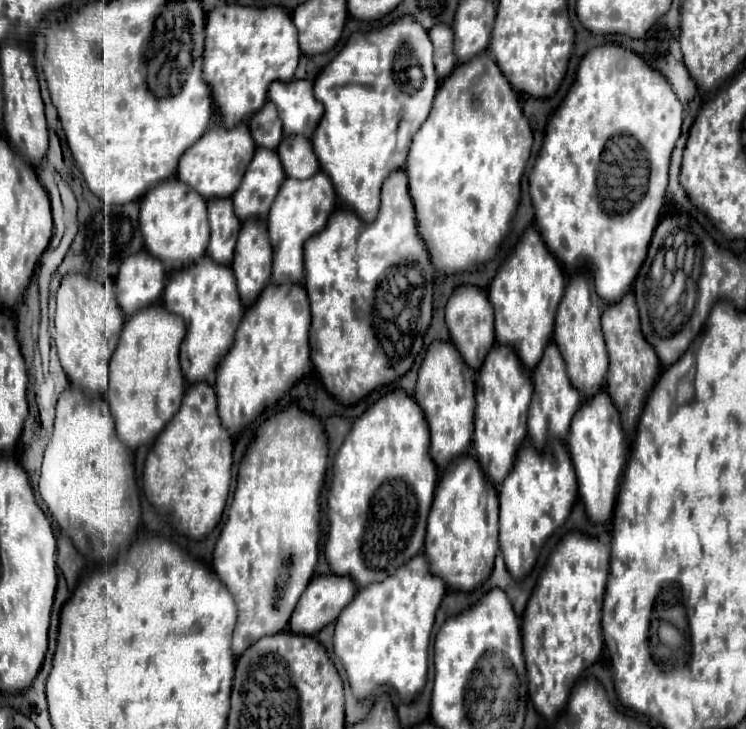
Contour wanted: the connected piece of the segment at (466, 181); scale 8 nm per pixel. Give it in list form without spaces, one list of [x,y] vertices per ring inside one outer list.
[[[489,53],[477,55],[471,63],[455,67],[441,83],[427,121],[413,135],[405,163],[417,231],[427,247],[433,267],[441,275],[469,273],[475,267],[481,269],[497,255],[503,239],[509,235],[511,219],[521,201],[521,177],[529,161],[531,145],[533,133],[529,121],[519,107],[513,87]]]

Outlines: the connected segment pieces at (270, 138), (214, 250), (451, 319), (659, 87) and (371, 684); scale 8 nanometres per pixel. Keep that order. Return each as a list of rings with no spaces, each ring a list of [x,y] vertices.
[[[271,101],[265,103],[265,107],[261,111],[257,111],[249,121],[247,121],[251,135],[255,139],[257,147],[265,147],[265,149],[277,149],[277,145],[281,143],[283,135],[283,123],[279,123],[279,115],[275,111],[275,105]]]
[[[213,199],[211,203],[207,203],[207,213],[211,225],[207,255],[219,265],[231,265],[235,239],[241,227],[239,219],[233,213],[231,199]]]
[[[457,287],[447,301],[445,321],[451,333],[451,341],[455,343],[457,351],[463,355],[463,361],[473,369],[473,373],[479,373],[479,367],[483,365],[487,351],[495,345],[493,307],[487,299],[487,293],[477,287]]]
[[[601,45],[601,47],[593,47],[579,63],[577,69],[577,79],[575,85],[571,87],[571,91],[567,93],[567,97],[563,99],[563,103],[559,105],[559,109],[551,115],[547,131],[545,131],[545,139],[543,139],[543,147],[537,155],[535,167],[529,175],[529,193],[533,199],[533,207],[535,207],[535,225],[537,231],[543,235],[543,241],[547,243],[549,251],[563,263],[565,269],[575,269],[575,267],[585,267],[593,273],[595,277],[595,291],[599,295],[599,299],[603,303],[617,303],[619,299],[623,299],[623,295],[627,291],[631,291],[631,285],[639,273],[639,267],[643,265],[645,257],[647,257],[647,249],[653,237],[653,231],[659,223],[659,215],[661,215],[661,207],[663,207],[663,197],[665,197],[665,189],[667,189],[667,169],[669,169],[669,157],[671,151],[675,147],[675,141],[679,137],[681,131],[681,121],[683,121],[683,105],[679,103],[677,95],[673,93],[671,85],[667,83],[667,79],[651,69],[639,55],[635,55],[629,49],[623,49],[621,45]]]
[[[423,553],[383,583],[371,583],[371,587],[357,591],[353,601],[341,611],[333,631],[333,651],[345,667],[357,701],[371,697],[383,685],[391,687],[403,703],[417,699],[427,683],[429,635],[445,591],[443,579],[427,571]]]

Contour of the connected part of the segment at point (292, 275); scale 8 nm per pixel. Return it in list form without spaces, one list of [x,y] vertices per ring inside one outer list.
[[[319,171],[311,179],[297,181],[297,179],[285,179],[271,213],[267,217],[267,231],[273,247],[273,283],[283,283],[287,279],[289,283],[301,283],[303,281],[303,245],[305,241],[319,233],[325,225],[329,215],[337,207],[337,195],[333,189],[331,179]]]

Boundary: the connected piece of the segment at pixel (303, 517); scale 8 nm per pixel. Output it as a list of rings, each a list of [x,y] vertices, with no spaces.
[[[297,405],[287,407],[261,425],[249,451],[239,467],[239,481],[229,509],[227,523],[219,535],[213,551],[213,569],[221,583],[231,591],[239,617],[233,633],[233,655],[239,657],[251,643],[263,635],[283,631],[289,617],[311,581],[319,555],[319,493],[323,489],[323,475],[327,469],[327,435],[315,415],[301,411]]]

